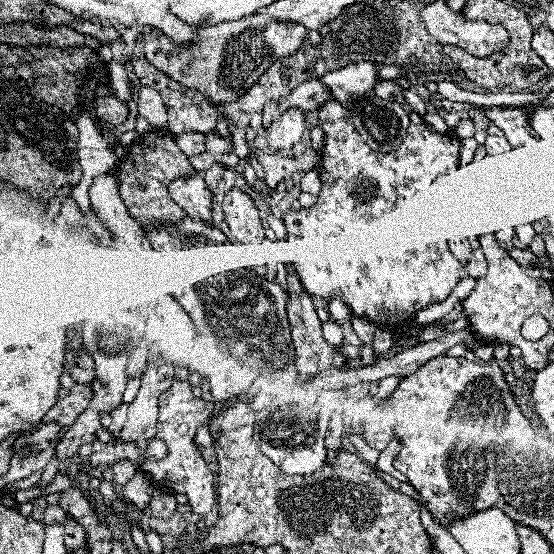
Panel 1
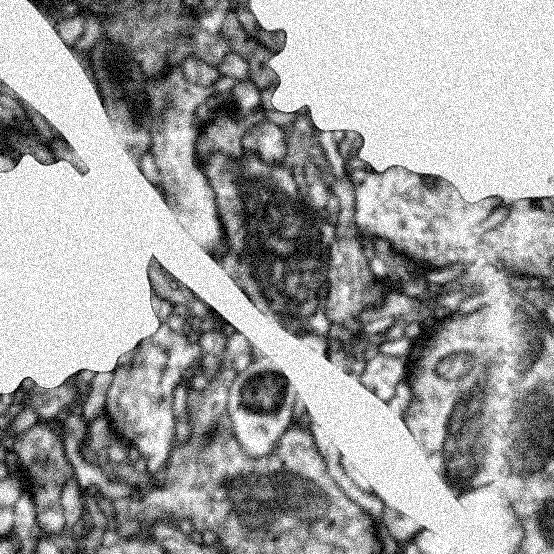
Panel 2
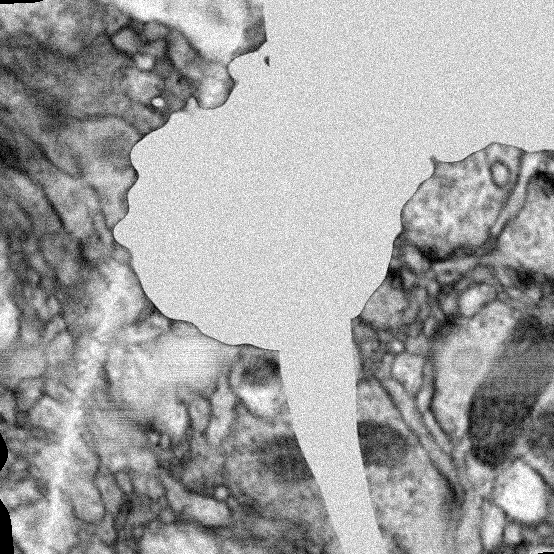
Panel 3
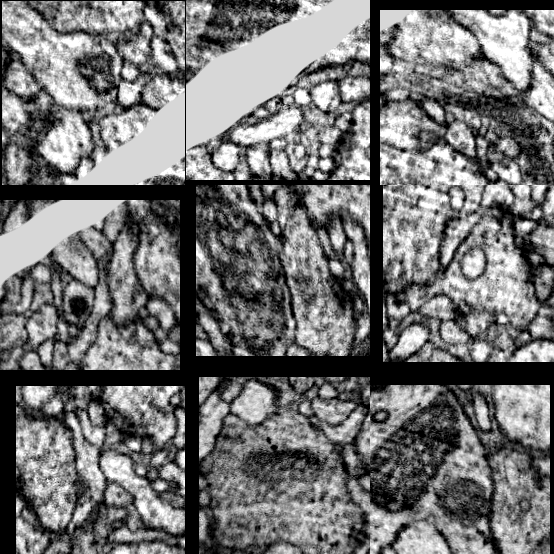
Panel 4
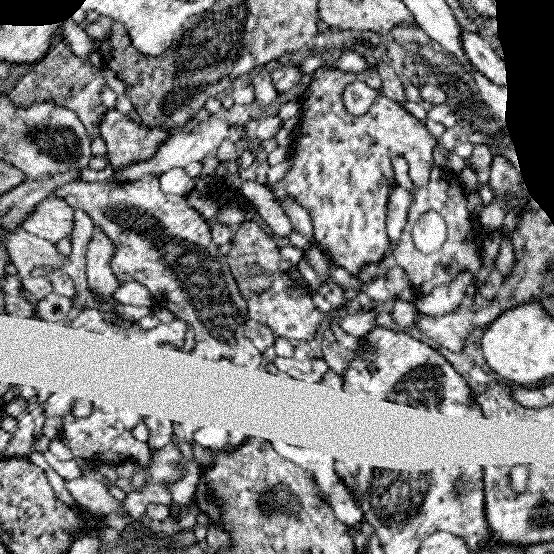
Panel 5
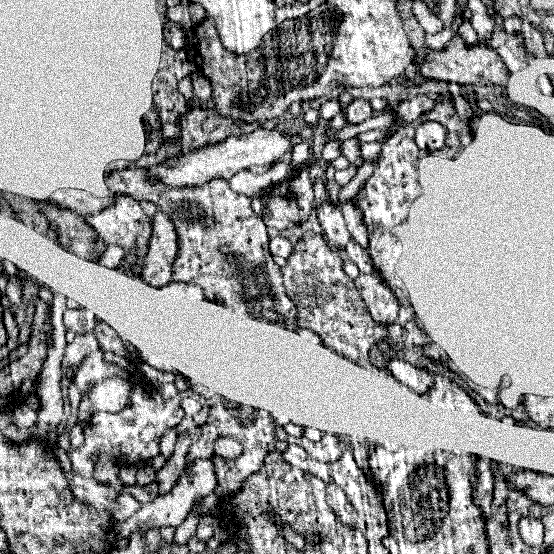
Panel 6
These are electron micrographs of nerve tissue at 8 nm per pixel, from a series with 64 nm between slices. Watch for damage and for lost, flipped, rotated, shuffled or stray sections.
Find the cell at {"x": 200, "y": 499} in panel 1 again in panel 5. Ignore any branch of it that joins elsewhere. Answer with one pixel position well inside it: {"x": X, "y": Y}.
{"x": 103, "y": 438}

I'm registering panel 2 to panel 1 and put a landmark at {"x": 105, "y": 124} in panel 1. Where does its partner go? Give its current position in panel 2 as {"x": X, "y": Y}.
{"x": 185, "y": 80}

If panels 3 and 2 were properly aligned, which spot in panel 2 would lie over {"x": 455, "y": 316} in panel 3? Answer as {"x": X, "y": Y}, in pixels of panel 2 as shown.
{"x": 446, "y": 322}

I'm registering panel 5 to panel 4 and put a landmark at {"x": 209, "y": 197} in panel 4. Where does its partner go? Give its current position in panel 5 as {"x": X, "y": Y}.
{"x": 158, "y": 229}

